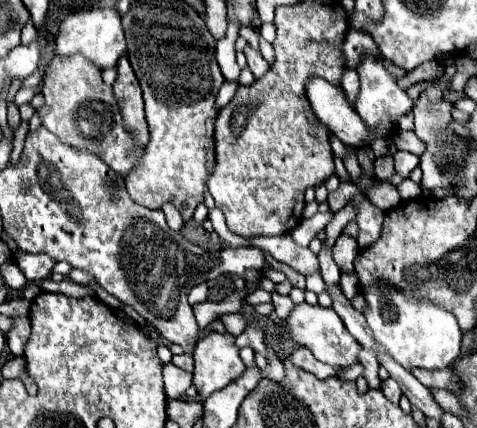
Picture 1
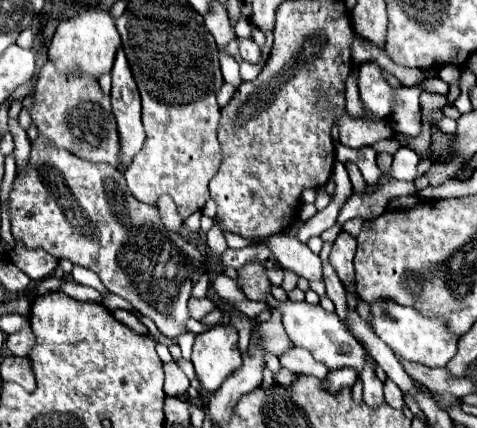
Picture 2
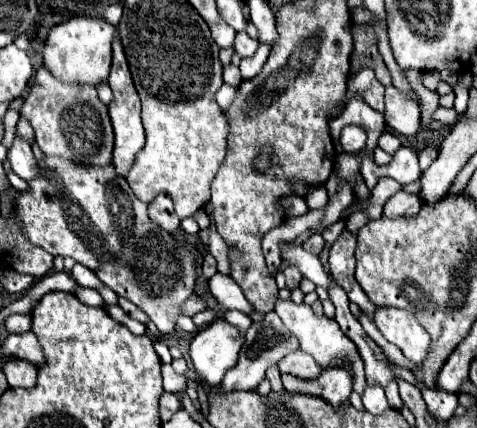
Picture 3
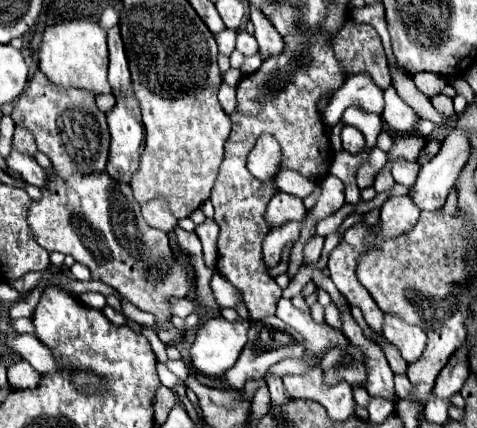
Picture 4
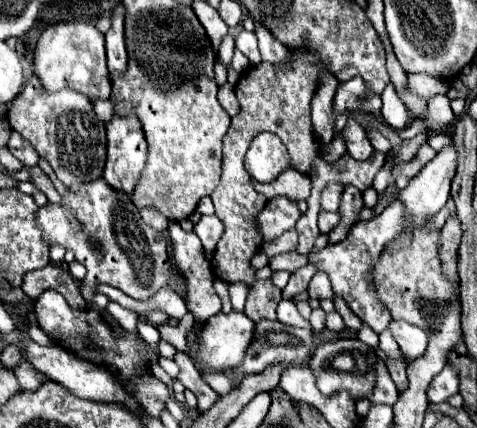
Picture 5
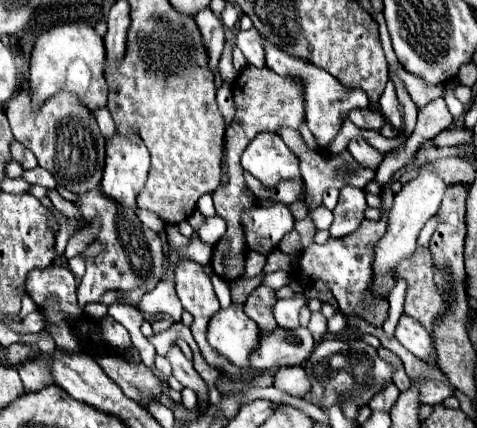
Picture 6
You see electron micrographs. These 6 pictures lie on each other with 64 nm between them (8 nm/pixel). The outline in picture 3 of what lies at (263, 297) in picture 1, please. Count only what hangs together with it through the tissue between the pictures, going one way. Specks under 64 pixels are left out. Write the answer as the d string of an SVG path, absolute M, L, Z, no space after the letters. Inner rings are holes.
M291 299L276 300L276 308L274 310L282 318L282 322L286 324L286 328L294 336L298 336L300 348L304 352L308 352L322 368L328 368L330 362L334 362L334 360L348 360L348 362L352 362L352 368L354 368L354 392L358 392L362 396L362 392L366 388L364 362L360 360L360 354L358 354L356 346L352 344L352 340L348 340L348 336L344 336L344 332L340 332L340 326L334 320L326 318L324 314L316 316L308 304L294 304Z

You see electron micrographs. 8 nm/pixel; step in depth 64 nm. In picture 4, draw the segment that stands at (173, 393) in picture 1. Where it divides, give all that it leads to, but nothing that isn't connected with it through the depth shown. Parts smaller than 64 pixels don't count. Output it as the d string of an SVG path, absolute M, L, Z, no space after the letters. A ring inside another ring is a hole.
M158 362L156 365L158 378L160 378L160 382L164 384L164 386L168 386L168 388L174 388L176 384L180 384L180 380L178 380L178 376L174 376L170 370L166 367L165 364Z

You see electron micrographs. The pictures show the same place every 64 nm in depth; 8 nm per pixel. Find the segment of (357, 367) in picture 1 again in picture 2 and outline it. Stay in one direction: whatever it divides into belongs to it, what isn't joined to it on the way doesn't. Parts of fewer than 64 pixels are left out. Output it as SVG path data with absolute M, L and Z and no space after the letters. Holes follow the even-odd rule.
M340 368L340 370L330 370L322 384L330 394L338 394L342 388L352 388L356 380L358 374L354 368Z

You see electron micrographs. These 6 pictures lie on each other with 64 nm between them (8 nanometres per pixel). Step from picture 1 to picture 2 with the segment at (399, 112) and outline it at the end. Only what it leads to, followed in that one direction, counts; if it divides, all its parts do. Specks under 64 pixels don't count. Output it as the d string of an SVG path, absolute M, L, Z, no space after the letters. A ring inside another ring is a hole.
M364 62L358 68L358 90L360 90L362 102L366 104L374 120L390 118L392 88L388 86L388 82L384 82L378 64Z

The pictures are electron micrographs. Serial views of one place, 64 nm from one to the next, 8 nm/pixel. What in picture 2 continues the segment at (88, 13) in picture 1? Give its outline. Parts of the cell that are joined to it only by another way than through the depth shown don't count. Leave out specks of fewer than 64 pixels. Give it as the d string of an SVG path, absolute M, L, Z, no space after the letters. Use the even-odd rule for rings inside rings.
M86 10L70 20L62 20L52 36L52 42L48 46L48 58L54 64L56 72L60 76L66 74L84 74L92 78L100 78L102 74L112 70L112 60L116 54L116 48L120 48L120 34L116 30L114 18L108 12L100 10Z

